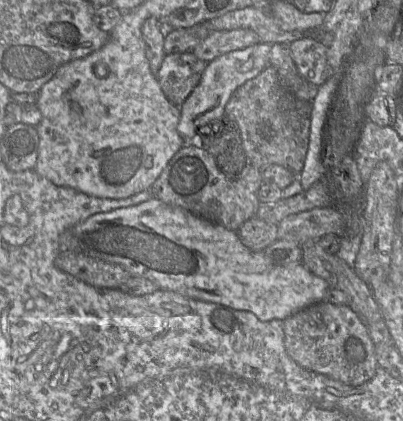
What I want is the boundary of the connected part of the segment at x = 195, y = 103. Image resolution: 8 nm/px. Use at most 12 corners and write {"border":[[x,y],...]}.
{"border":[[271,43],[207,63],[180,107],[185,144],[222,121],[232,94],[269,64]]}

